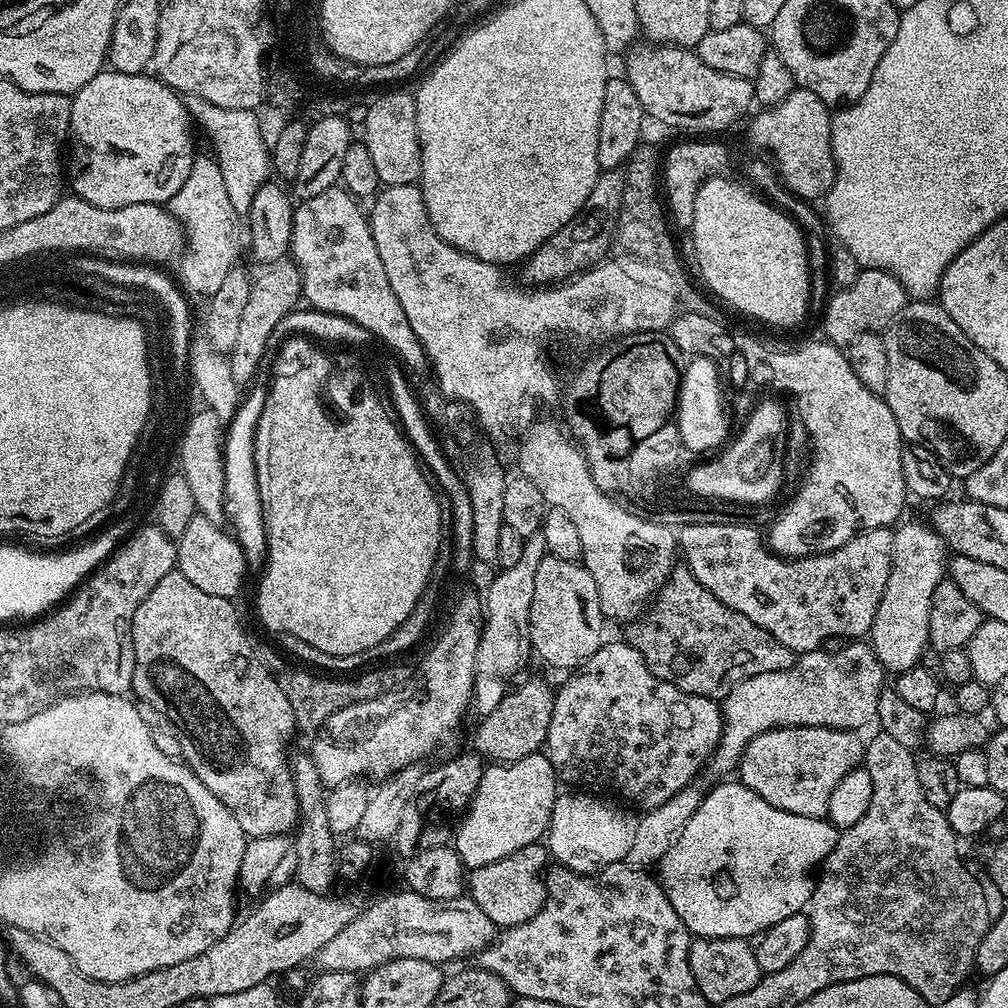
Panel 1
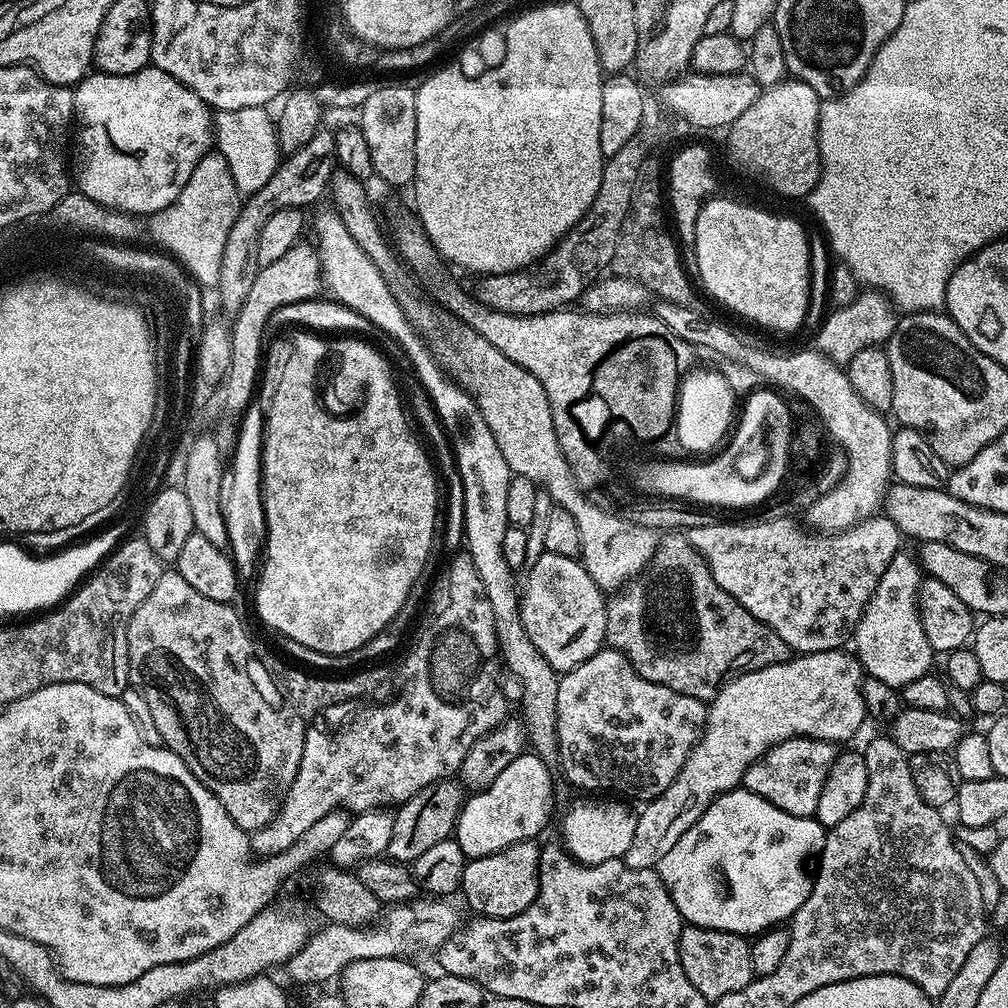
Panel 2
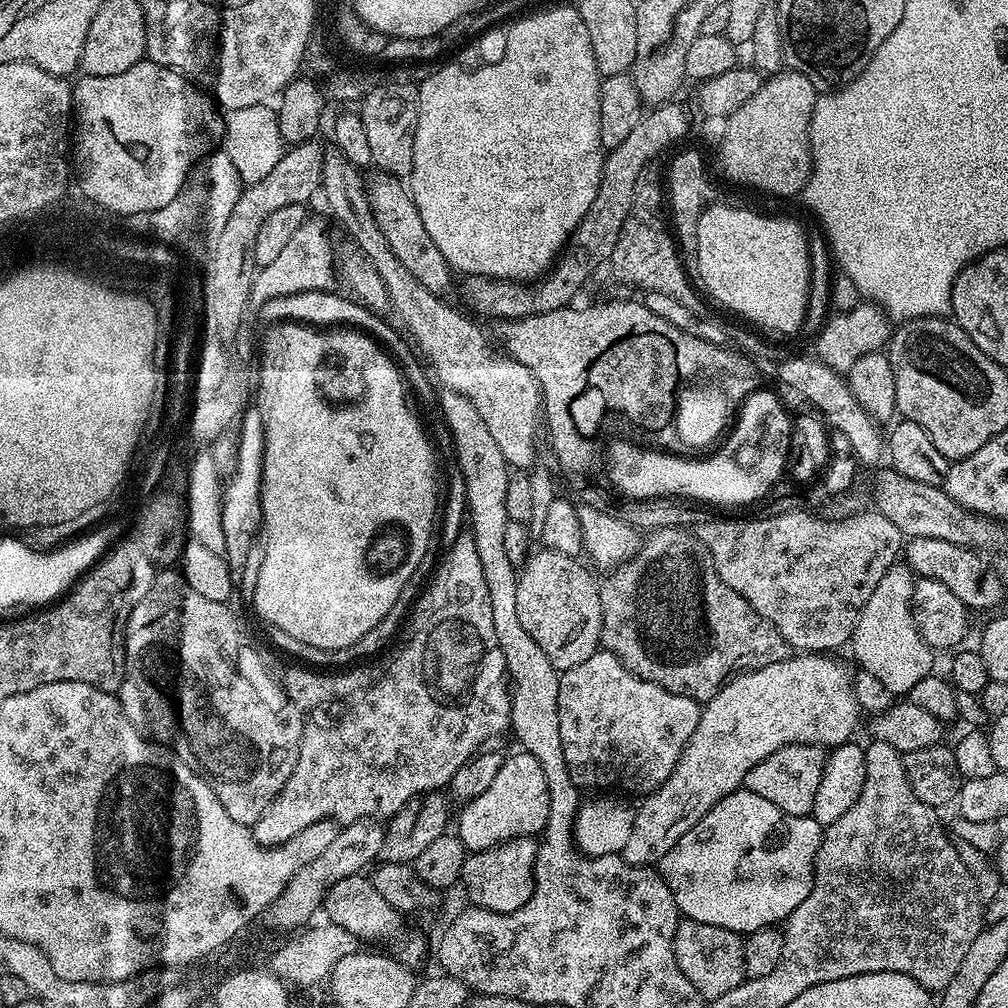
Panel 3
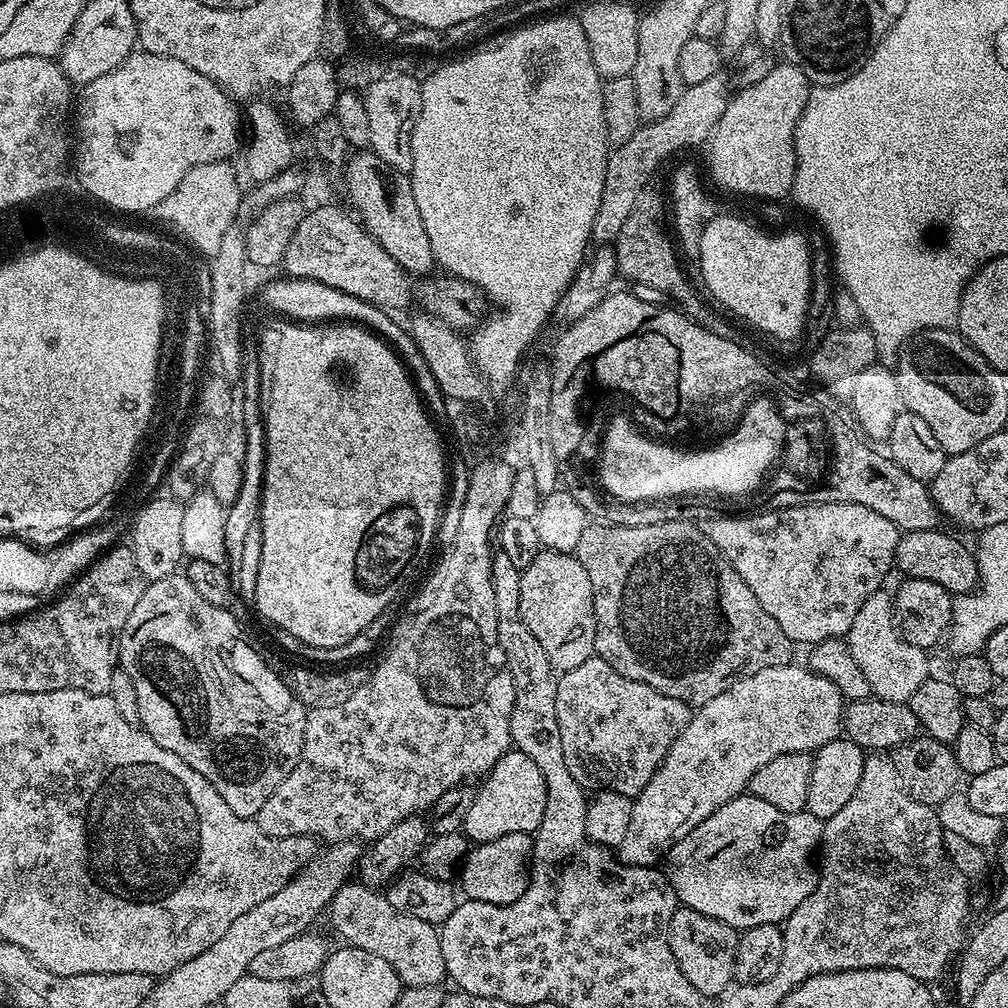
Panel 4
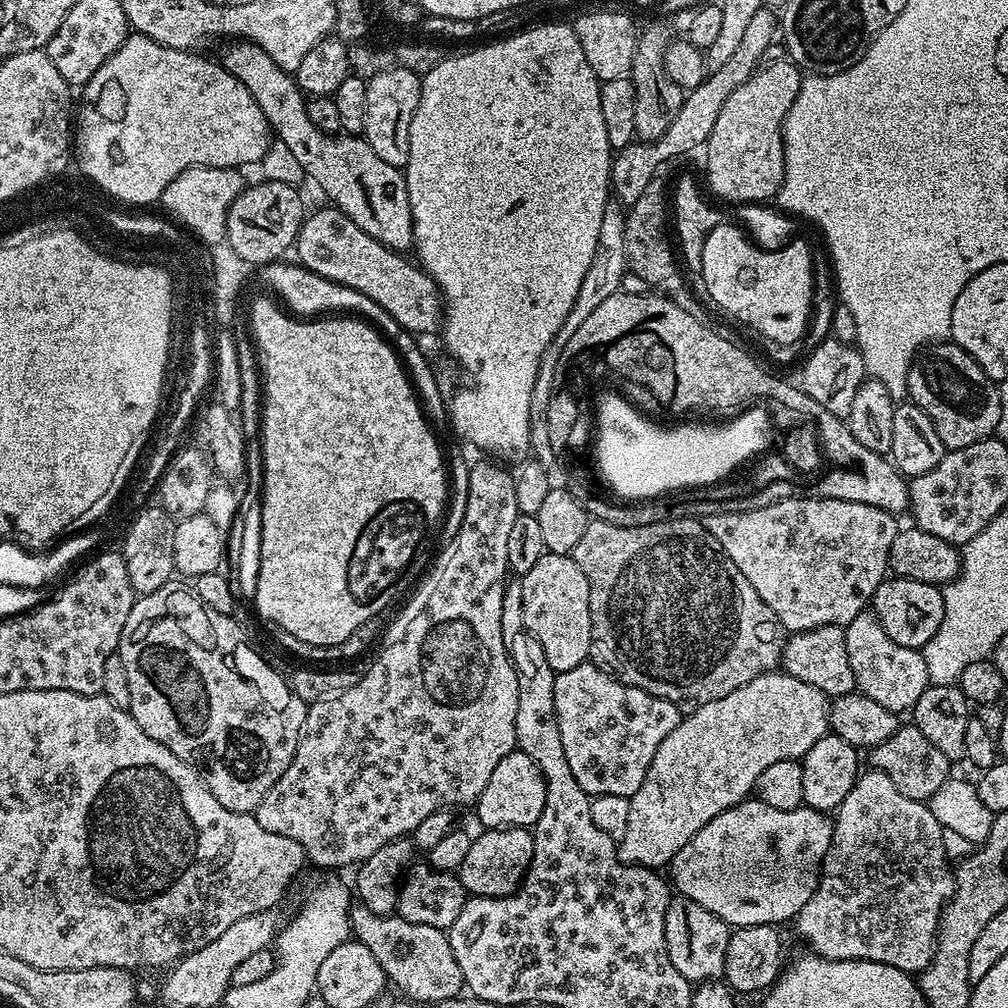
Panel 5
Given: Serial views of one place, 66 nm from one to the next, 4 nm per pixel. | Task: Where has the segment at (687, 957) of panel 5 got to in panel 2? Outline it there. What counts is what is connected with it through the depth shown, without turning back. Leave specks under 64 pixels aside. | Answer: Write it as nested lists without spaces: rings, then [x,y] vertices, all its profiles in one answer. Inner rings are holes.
[[[688,924],[680,932],[680,957],[686,978],[690,978],[691,984],[698,989],[698,994],[702,994],[702,998],[710,1002],[726,998],[726,994],[734,994],[734,990],[750,986],[754,979],[751,943],[737,932]]]

